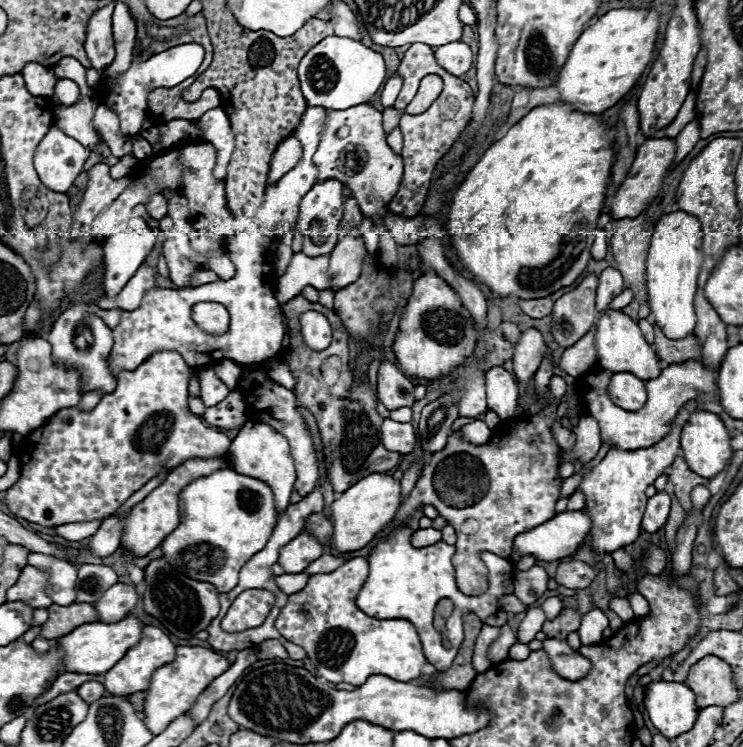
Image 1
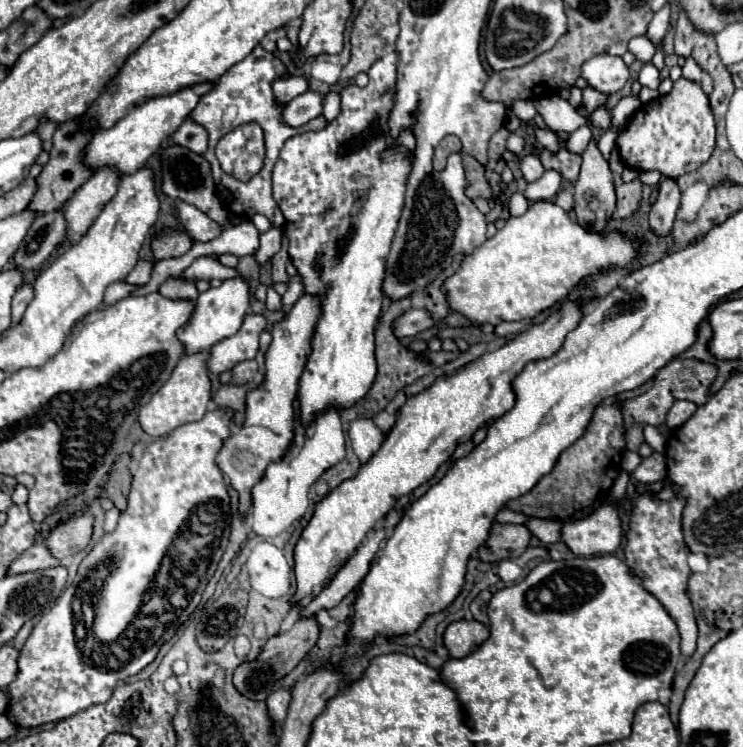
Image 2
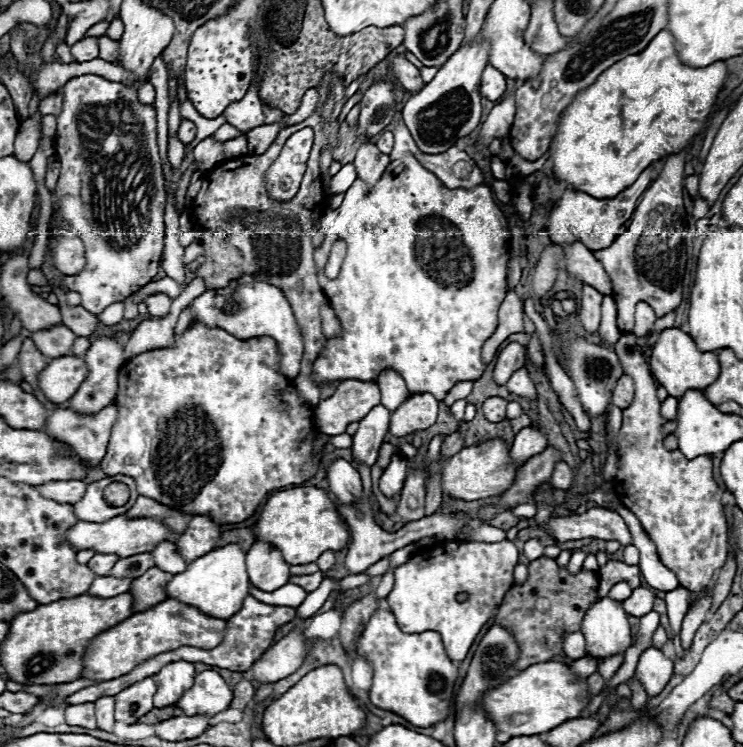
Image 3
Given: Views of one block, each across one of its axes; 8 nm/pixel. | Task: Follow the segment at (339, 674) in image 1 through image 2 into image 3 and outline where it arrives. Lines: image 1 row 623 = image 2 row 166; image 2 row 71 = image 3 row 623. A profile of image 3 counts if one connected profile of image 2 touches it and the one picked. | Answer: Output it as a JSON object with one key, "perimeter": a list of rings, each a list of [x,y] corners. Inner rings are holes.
{"perimeter":[[[376,610],[358,642],[358,654],[368,658],[374,666],[374,682],[370,688],[372,704],[396,712],[420,728],[434,726],[450,716],[458,666],[446,656],[438,632],[426,630],[420,634],[406,634],[398,628],[390,612]]]}

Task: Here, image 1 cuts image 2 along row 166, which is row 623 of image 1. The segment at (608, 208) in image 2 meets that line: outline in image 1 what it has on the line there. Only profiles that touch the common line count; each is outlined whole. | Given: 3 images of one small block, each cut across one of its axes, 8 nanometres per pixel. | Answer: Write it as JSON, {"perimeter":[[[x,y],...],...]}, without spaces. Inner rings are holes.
{"perimeter":[[[594,608],[582,616],[582,626],[578,628],[584,646],[598,646],[602,642],[602,632],[608,628],[608,618],[602,610]]]}

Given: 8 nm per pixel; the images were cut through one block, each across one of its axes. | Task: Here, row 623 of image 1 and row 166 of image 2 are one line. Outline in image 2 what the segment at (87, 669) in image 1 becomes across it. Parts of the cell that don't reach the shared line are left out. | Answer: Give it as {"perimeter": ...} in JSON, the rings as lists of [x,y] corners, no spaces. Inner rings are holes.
{"perimeter":[[[200,82],[194,86],[180,88],[174,94],[166,96],[154,96],[148,98],[144,104],[132,108],[122,120],[118,120],[112,128],[100,130],[94,134],[90,146],[86,146],[86,166],[102,168],[102,166],[116,166],[120,174],[134,174],[144,166],[144,162],[160,148],[160,144],[178,130],[178,126],[186,120],[186,114],[194,110],[198,104],[198,98],[210,90],[214,82]]]}

